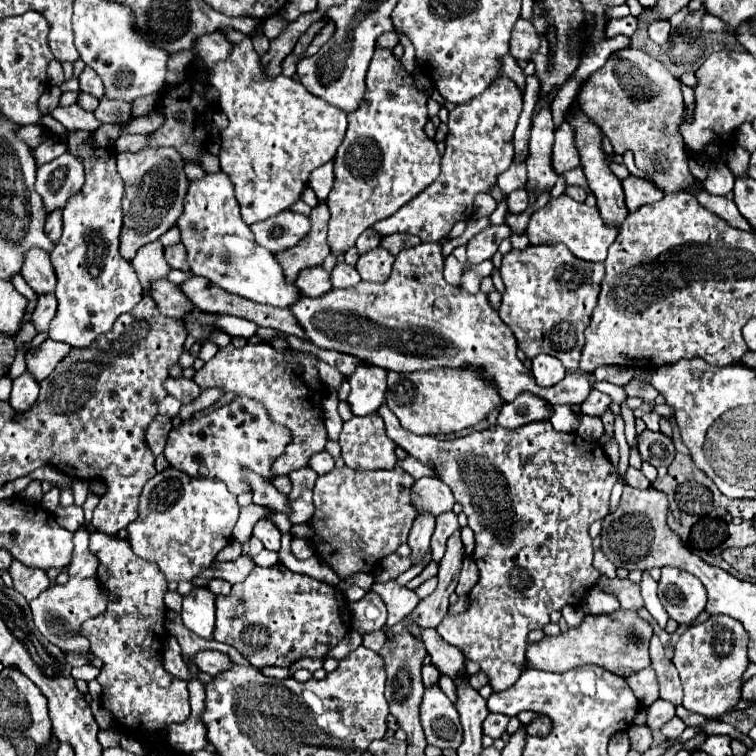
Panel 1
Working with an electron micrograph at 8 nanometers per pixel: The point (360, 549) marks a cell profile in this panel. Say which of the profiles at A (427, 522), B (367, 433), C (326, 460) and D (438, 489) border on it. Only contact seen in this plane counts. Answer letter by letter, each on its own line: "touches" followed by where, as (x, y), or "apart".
A: touches (410, 529)
B: touches (369, 470)
C: touches (327, 472)
D: touches (411, 500)

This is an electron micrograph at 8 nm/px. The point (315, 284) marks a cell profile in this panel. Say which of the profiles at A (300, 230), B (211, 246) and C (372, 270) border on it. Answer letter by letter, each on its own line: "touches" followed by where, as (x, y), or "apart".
A: apart
B: touches (297, 288)
C: apart

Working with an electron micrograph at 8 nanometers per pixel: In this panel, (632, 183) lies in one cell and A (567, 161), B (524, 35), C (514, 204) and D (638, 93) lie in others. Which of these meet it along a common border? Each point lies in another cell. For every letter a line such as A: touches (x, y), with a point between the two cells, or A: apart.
A: apart
B: apart
C: apart
D: touches (657, 186)

